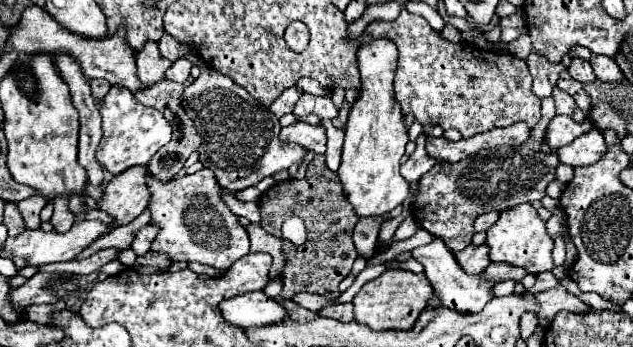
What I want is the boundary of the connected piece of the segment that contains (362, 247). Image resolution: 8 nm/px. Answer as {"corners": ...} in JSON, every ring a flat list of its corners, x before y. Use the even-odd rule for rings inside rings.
{"corners":[[398,205,392,213,387,213,380,217,360,219,356,223,356,229,354,229,354,245,356,245,356,251,358,251,360,257,370,259,376,253,378,233,380,232,383,221,398,217,400,213,402,213,402,207]]}

